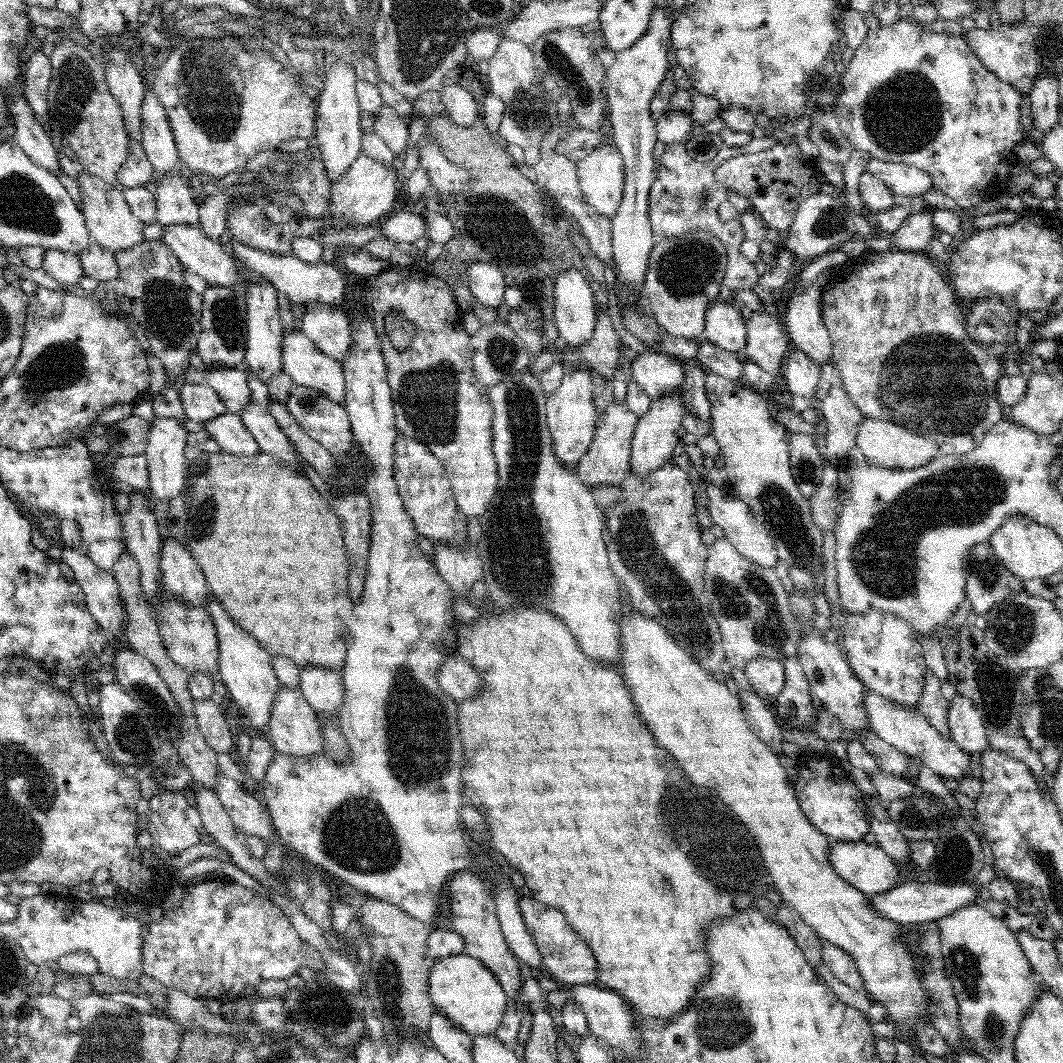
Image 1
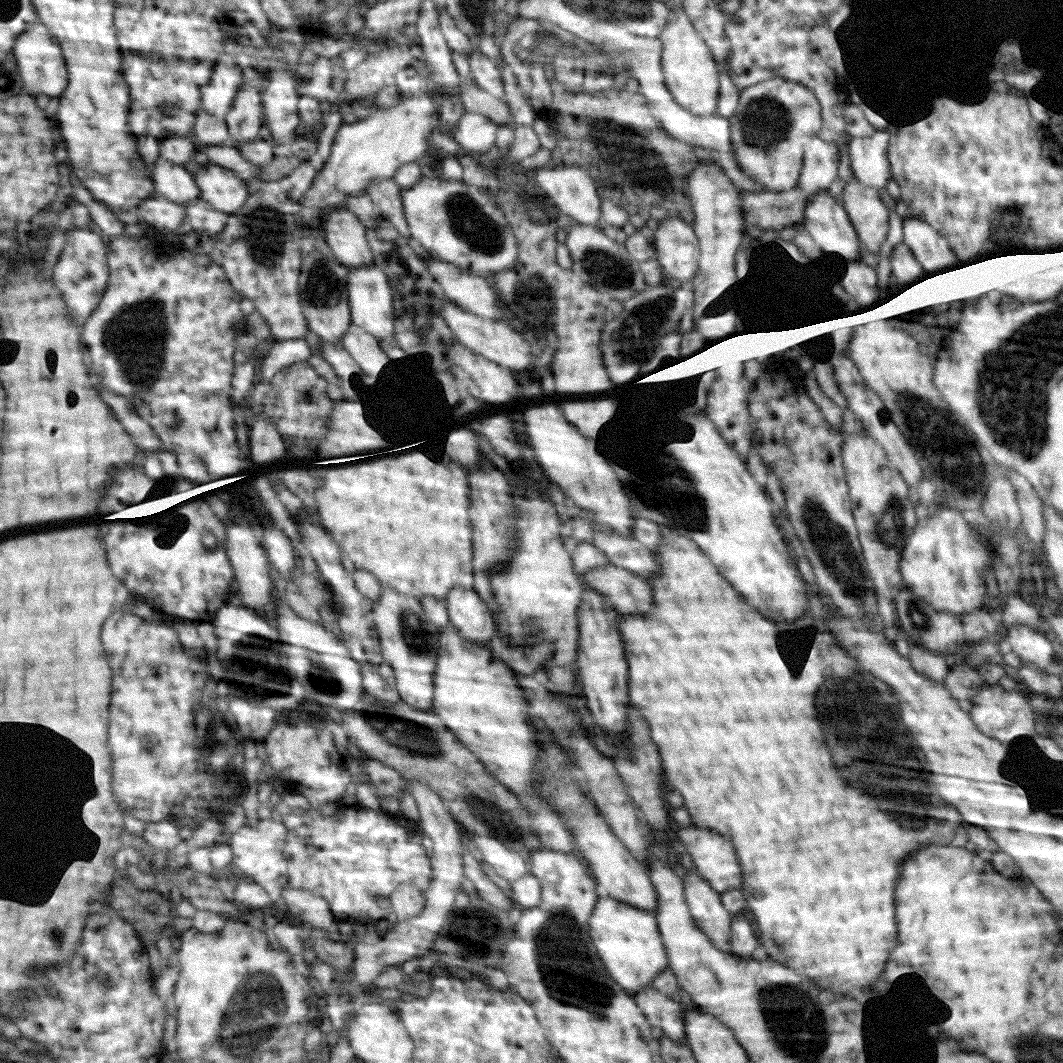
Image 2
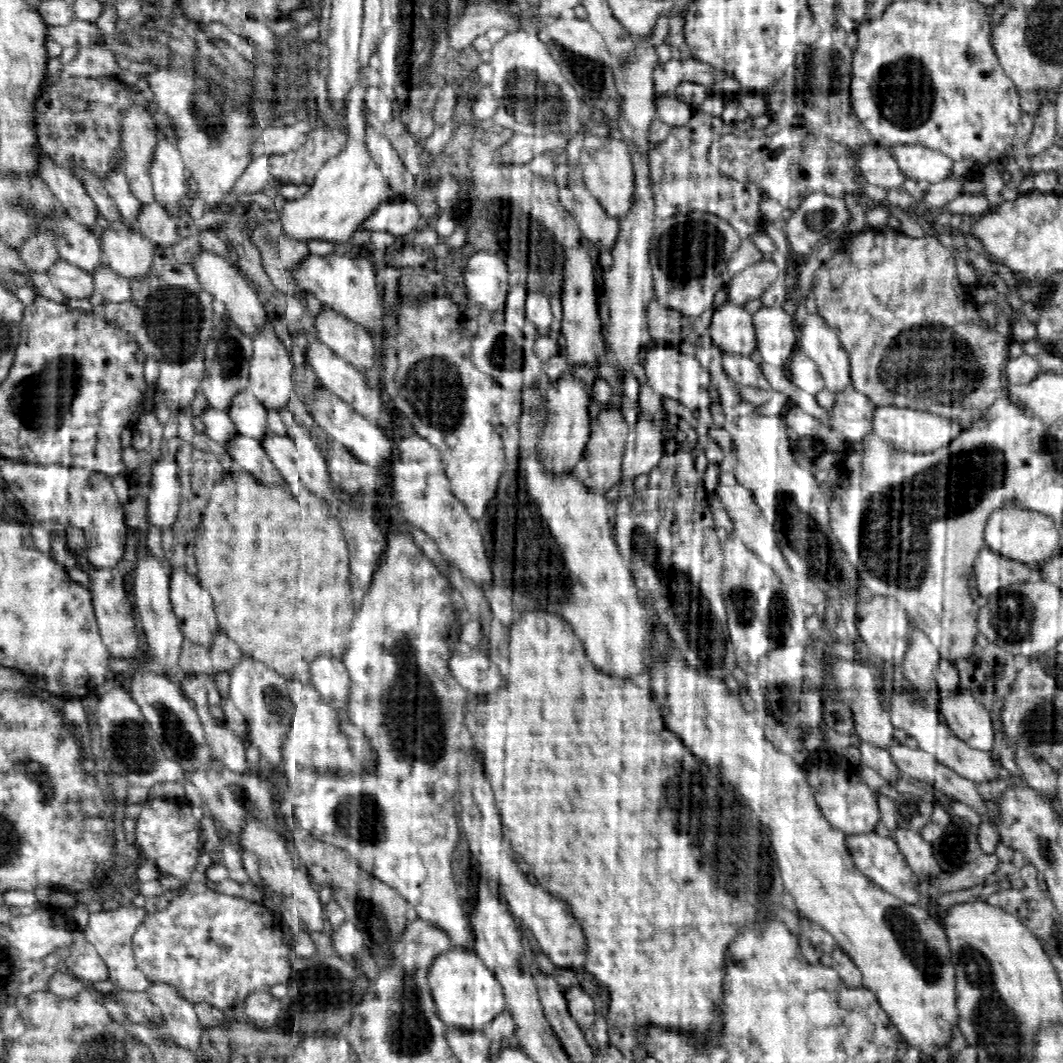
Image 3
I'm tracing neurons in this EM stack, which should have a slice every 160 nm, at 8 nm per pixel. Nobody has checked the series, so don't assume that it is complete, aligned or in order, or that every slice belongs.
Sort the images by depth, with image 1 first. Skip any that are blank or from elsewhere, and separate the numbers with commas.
1, 3, 2

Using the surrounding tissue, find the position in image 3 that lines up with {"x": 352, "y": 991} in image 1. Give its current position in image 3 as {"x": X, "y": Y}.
{"x": 351, "y": 979}

